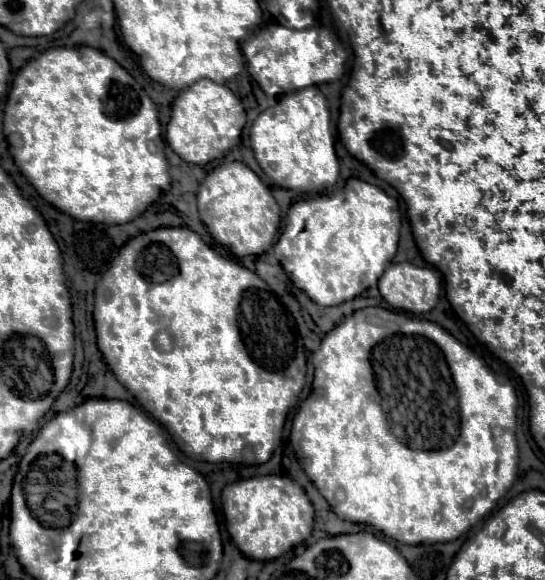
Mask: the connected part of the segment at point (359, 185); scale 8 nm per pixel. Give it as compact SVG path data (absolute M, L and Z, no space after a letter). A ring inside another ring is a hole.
M353 177L339 195L319 195L293 203L287 213L287 227L275 243L273 251L275 259L283 265L293 285L305 291L311 301L317 305L341 305L377 285L379 275L383 275L387 263L397 253L400 226L401 215L397 201L385 195L381 187Z

